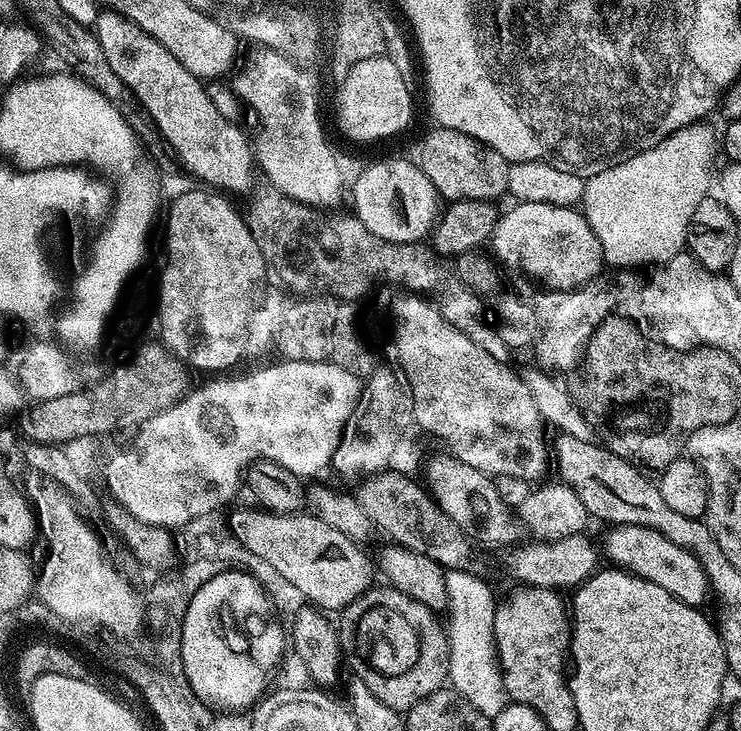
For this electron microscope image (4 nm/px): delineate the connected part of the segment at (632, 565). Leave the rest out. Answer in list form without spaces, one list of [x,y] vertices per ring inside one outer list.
[[[618,524],[612,532],[613,565],[627,570],[634,576],[640,576],[646,582],[654,582],[654,586],[662,586],[666,594],[674,594],[691,608],[703,605],[704,595],[709,595],[708,575],[702,570],[698,558],[693,552],[682,550],[682,546],[674,546],[670,538],[658,534],[658,530],[650,530],[644,524]]]

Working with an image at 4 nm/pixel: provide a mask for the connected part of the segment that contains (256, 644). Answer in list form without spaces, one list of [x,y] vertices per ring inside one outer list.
[[[223,570],[192,594],[182,622],[182,666],[191,695],[199,703],[211,705],[216,710],[251,709],[269,691],[268,683],[281,667],[282,662],[272,660],[283,661],[286,656],[286,632],[280,629],[276,618],[278,616],[274,611],[272,597],[245,570]]]

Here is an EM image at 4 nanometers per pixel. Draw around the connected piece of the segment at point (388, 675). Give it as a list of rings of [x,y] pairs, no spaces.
[[[383,587],[369,588],[339,613],[340,650],[353,672],[360,673],[362,682],[370,686],[370,694],[374,694],[378,702],[386,702],[386,706],[404,714],[422,698],[445,687],[448,680],[448,632],[436,621],[439,620],[437,613],[422,606],[422,602],[402,594],[394,587]]]

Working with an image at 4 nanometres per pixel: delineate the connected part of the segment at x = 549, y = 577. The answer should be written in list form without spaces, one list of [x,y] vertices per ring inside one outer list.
[[[584,532],[570,534],[569,537],[549,540],[547,542],[521,543],[503,553],[504,564],[521,585],[529,588],[551,588],[553,590],[575,589],[597,571],[596,563],[600,552],[592,545],[592,540]]]

